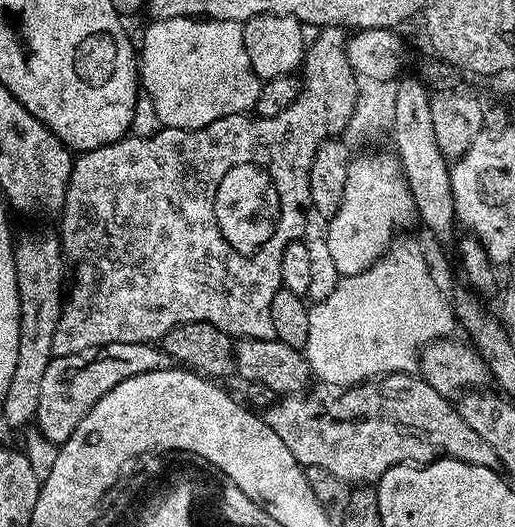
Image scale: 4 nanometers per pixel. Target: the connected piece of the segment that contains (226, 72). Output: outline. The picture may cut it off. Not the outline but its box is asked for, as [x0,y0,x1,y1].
[138,18,262,130]

